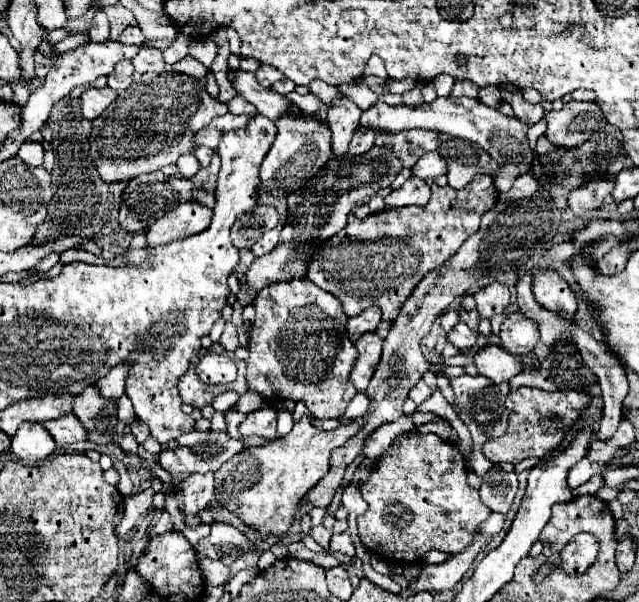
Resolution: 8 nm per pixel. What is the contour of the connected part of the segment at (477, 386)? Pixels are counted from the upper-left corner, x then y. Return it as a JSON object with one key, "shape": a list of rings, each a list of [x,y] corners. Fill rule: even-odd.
{"shape":[[[462,375],[462,377],[450,379],[450,387],[456,395],[456,413],[462,419],[462,423],[468,427],[468,431],[472,433],[472,453],[470,453],[468,465],[472,467],[472,471],[476,475],[482,477],[488,469],[494,467],[494,463],[488,461],[482,453],[484,443],[494,439],[494,437],[502,437],[502,433],[506,433],[506,427],[508,427],[506,409],[504,409],[504,401],[506,401],[506,395],[508,395],[508,383],[492,385],[492,381],[488,381],[486,377]]]}

